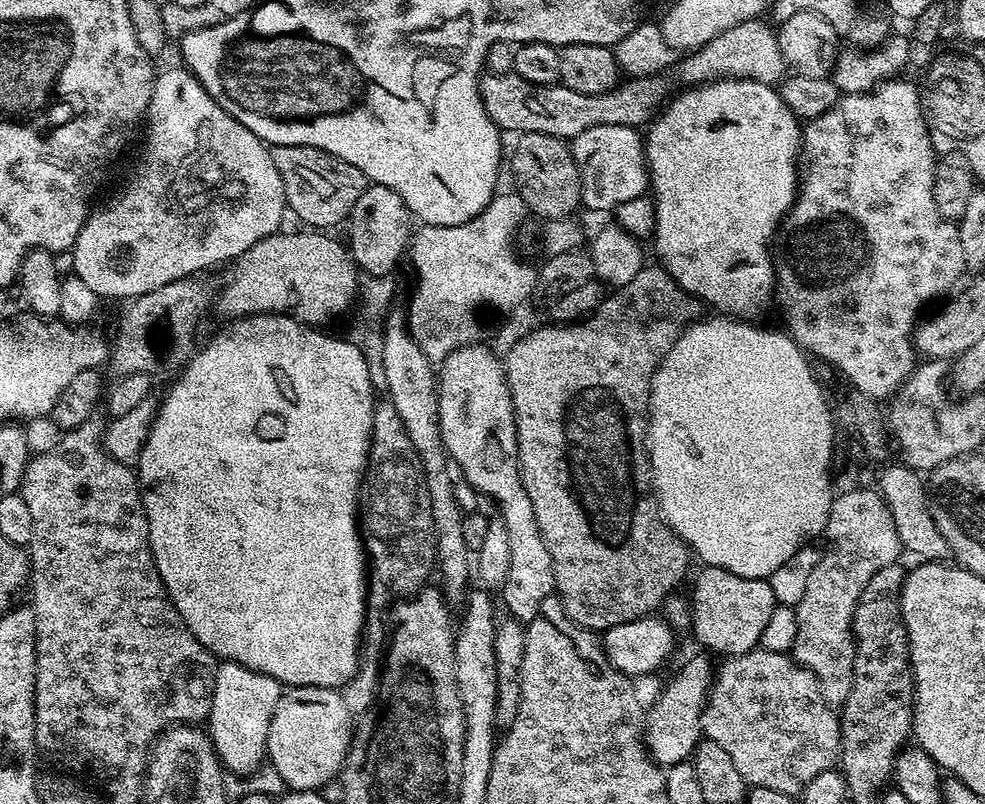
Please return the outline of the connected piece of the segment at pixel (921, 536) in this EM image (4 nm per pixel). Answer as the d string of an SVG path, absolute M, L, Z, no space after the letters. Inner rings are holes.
M902 462L894 463L885 465L881 469L883 471L876 482L876 486L887 503L891 517L894 518L894 526L898 530L901 547L907 553L910 551L926 562L945 561L951 552L948 543L942 538L941 532L937 530L931 512L928 510L927 487L923 477L915 469L909 468Z

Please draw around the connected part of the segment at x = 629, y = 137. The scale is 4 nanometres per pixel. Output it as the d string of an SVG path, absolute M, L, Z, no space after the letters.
M593 126L570 142L581 178L580 203L592 212L611 213L622 202L645 195L650 188L648 162L644 158L645 137L630 126Z

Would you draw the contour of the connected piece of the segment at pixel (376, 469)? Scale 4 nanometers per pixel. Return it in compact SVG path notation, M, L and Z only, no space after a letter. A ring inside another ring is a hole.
M387 402L377 403L372 409L372 442L368 445L368 466L360 482L358 497L358 527L362 533L362 543L370 561L370 587L366 592L369 609L380 612L397 600L406 600L416 595L429 583L428 575L433 575L437 567L436 532L434 518L431 517L430 498L420 458L414 448L398 410Z

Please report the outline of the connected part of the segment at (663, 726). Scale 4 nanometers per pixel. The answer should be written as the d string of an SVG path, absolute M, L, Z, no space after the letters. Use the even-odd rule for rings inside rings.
M707 655L704 656L690 657L677 670L676 677L661 690L656 705L647 709L644 718L644 744L652 759L661 766L687 761L700 745L704 730L700 719L714 679L714 664L707 660Z

